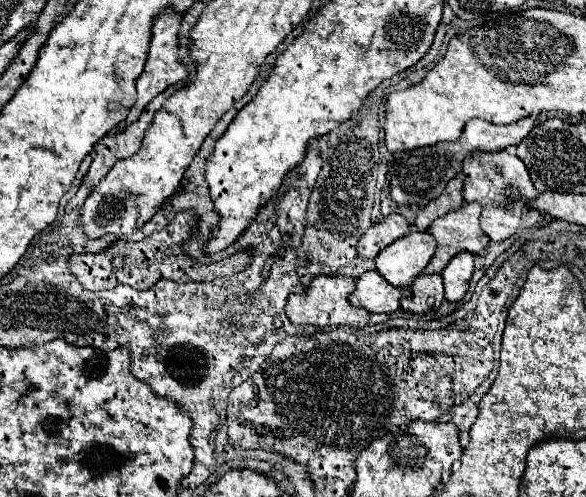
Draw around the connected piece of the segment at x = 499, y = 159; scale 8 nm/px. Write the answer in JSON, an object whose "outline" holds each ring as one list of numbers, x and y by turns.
{"outline":[[476,150,470,158,464,160,462,176,466,176,462,188,464,202,482,204,480,226,490,240,500,242,522,228,532,228,542,222,542,214,526,206,526,202,532,200,538,194,538,190,532,186,530,174,518,156,512,156,506,150,498,150,498,152]]}

